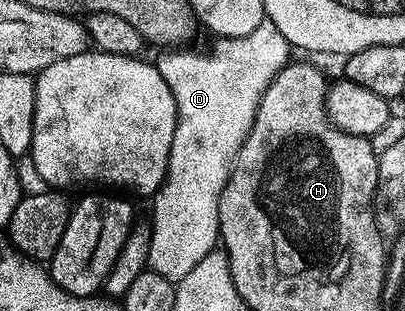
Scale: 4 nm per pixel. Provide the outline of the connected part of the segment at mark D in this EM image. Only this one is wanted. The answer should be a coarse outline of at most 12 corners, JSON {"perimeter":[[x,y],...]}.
{"perimeter":[[268,19],[155,61],[175,97],[148,266],[219,243],[219,197],[291,45]]}

